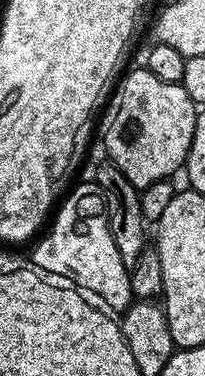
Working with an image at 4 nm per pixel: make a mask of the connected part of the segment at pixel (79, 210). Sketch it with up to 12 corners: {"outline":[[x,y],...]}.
{"outline":[[74,187],[30,251],[113,316],[134,301],[104,194]]}

